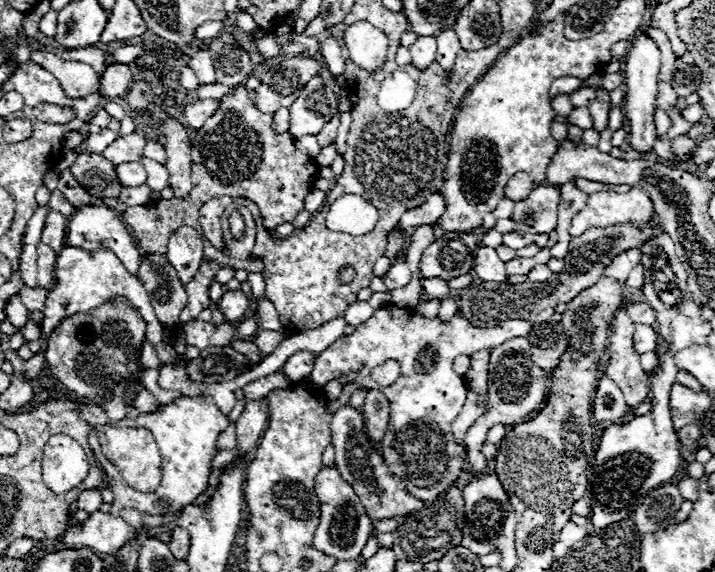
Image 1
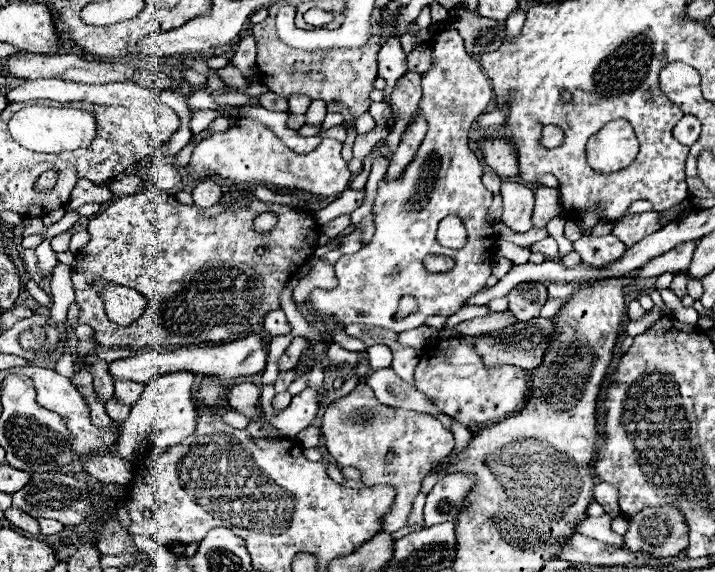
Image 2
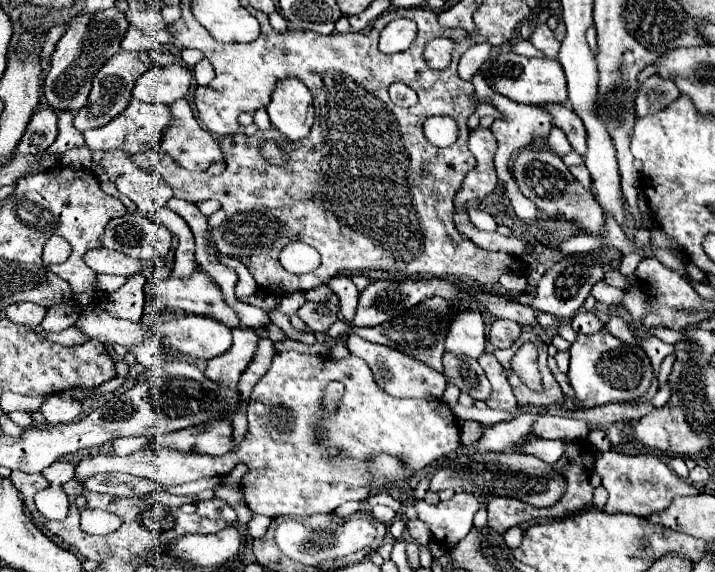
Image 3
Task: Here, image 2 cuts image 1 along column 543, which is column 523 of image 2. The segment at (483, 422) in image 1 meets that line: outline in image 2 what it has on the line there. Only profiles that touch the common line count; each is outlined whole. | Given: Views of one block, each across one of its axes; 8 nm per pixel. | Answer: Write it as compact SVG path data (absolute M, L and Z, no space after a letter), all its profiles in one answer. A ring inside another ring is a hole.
M458 336L424 346L414 372L416 388L424 392L440 412L452 416L466 428L488 426L520 412L528 402L528 382L532 378L530 370L510 364L492 370L486 368L482 356L476 352L476 340L478 336Z

